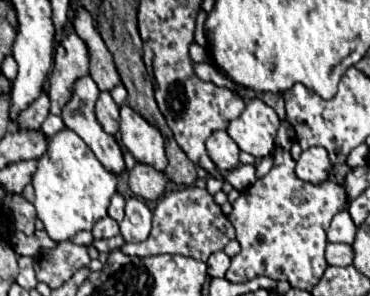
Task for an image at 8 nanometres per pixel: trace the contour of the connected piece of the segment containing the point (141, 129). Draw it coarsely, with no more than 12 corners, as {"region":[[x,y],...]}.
{"region":[[121,106],[121,140],[137,162],[167,168],[161,132]]}

